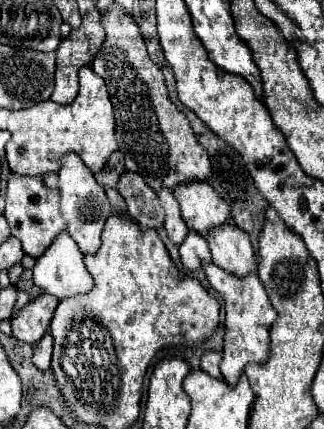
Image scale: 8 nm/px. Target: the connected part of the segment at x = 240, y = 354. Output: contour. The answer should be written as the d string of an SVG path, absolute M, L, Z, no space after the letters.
M214 264L202 266L210 286L222 296L224 310L226 310L226 334L224 334L224 360L220 364L224 382L234 388L238 378L244 374L244 368L248 364L264 364L270 356L270 326L276 320L276 310L268 302L268 296L264 292L262 282L258 280L258 274L252 272L244 280L238 280L238 276L230 276L228 272L222 272L222 268Z

